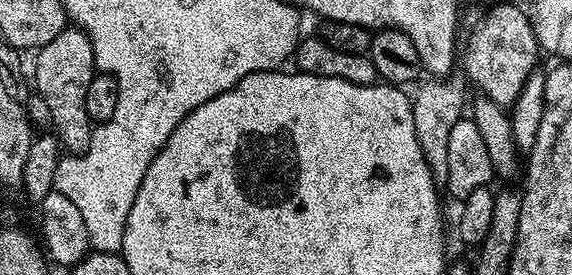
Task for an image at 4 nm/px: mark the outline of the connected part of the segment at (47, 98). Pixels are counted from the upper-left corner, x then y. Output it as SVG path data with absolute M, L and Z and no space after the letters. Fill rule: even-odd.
M67 25L59 35L52 37L52 41L48 41L48 45L37 48L36 55L38 55L38 60L34 63L34 79L32 75L32 83L36 86L36 94L44 101L44 105L48 105L48 113L50 114L50 123L52 124L53 130L56 132L56 137L61 143L61 146L65 148L67 152L70 153L81 153L88 149L90 144L90 132L92 130L92 120L88 117L88 109L84 109L84 97L88 97L88 85L93 81L96 74L96 68L94 65L94 54L92 53L92 41L87 37L85 31L77 25Z

